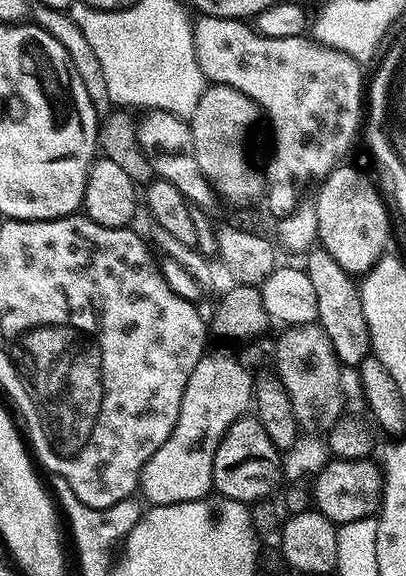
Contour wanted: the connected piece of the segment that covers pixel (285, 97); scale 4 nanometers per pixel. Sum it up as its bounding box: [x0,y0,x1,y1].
[192,16,366,219]

